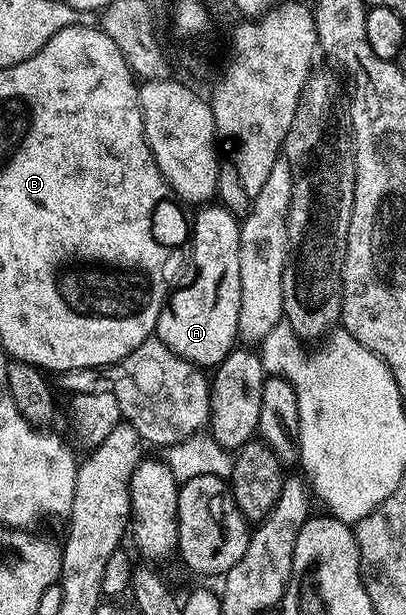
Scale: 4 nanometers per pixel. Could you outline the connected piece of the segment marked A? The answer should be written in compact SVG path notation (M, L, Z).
M219 203L201 208L190 232L190 260L196 264L196 274L189 285L169 292L156 320L155 337L177 356L197 367L215 367L223 363L238 341L236 331L240 310L240 268L238 267L239 233L241 222Z

